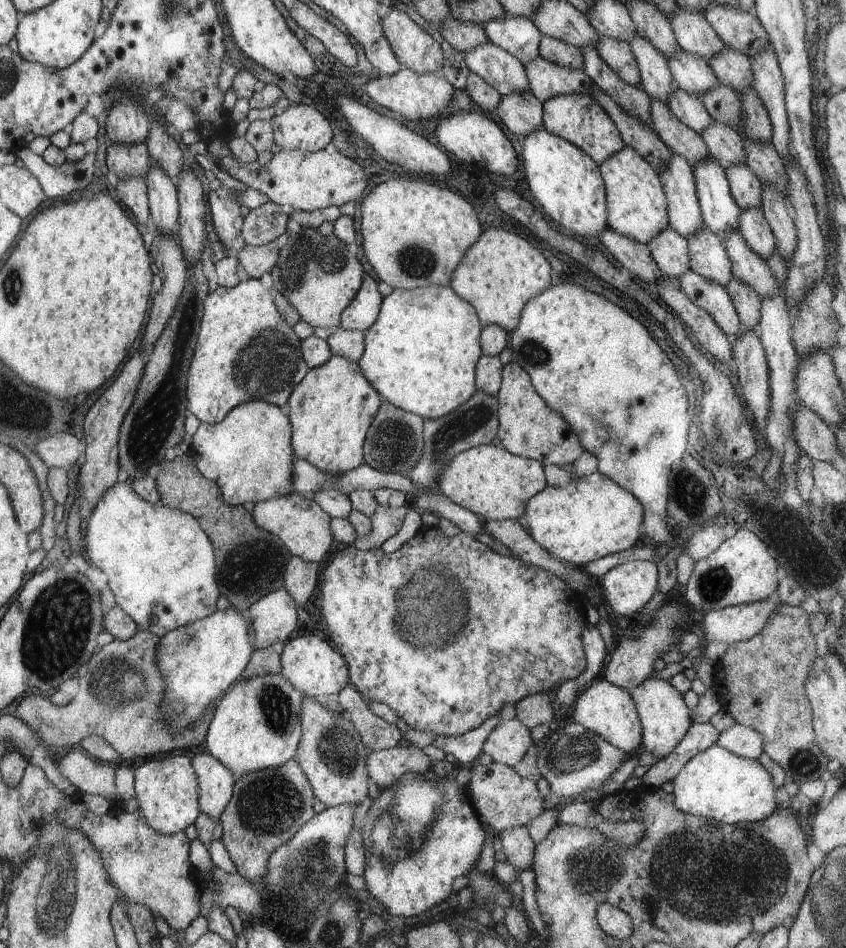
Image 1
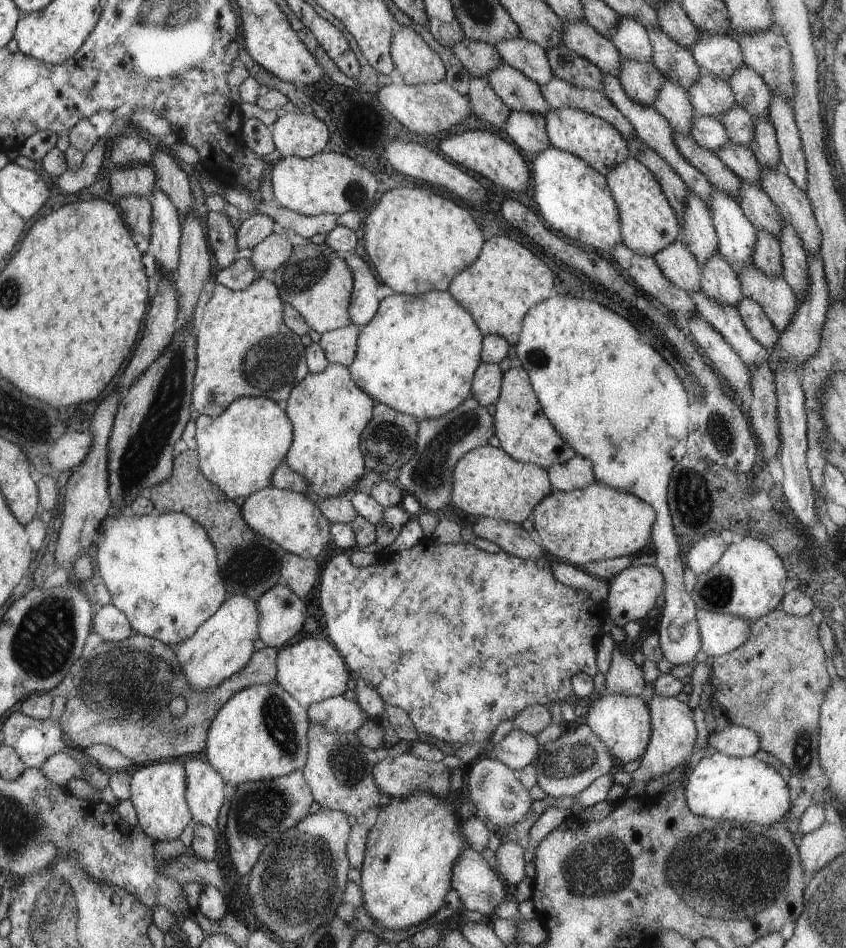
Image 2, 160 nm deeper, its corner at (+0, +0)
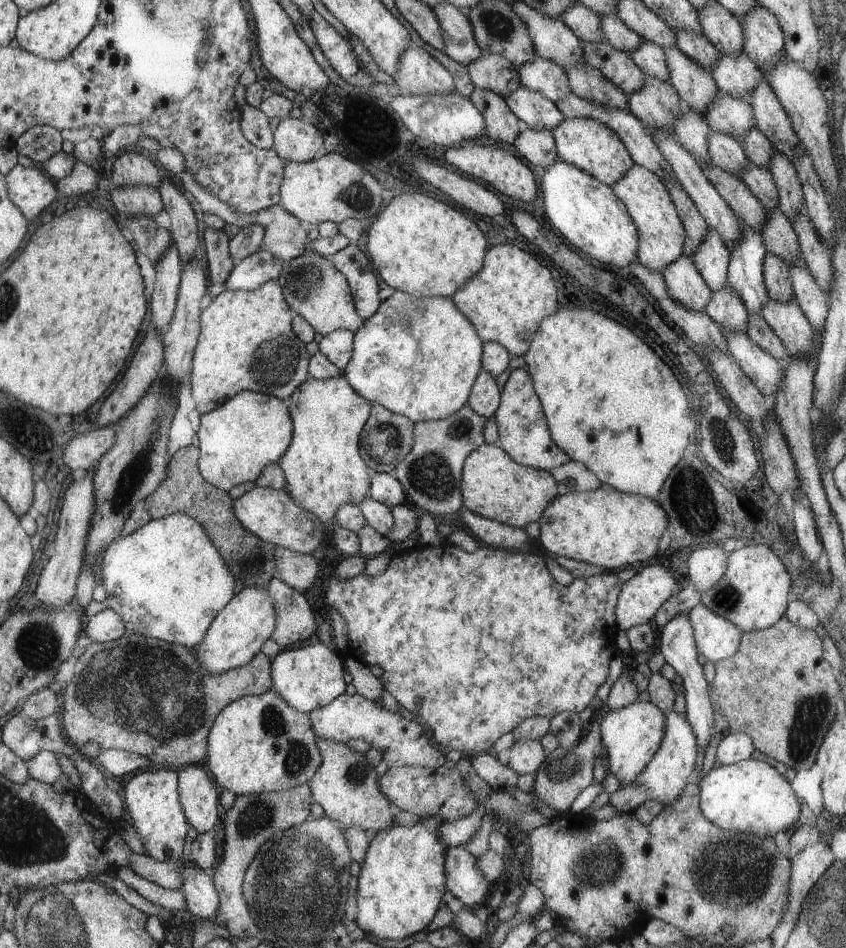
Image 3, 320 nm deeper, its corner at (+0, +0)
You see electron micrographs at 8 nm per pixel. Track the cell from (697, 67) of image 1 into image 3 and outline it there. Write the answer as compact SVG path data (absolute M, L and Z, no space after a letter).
M720 92L703 116L712 132L718 131L739 141L742 141L747 131L756 124L750 102Z

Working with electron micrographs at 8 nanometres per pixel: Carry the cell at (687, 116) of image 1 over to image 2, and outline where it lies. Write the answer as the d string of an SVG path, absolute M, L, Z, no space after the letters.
M696 112L693 114L691 136L702 148L713 153L718 153L730 142L728 133L718 118L703 117Z

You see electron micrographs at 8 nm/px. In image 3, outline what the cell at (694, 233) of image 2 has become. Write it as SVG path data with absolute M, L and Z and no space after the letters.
M709 228L706 240L693 254L693 263L712 292L727 284L730 257L731 252L723 238L714 229Z

